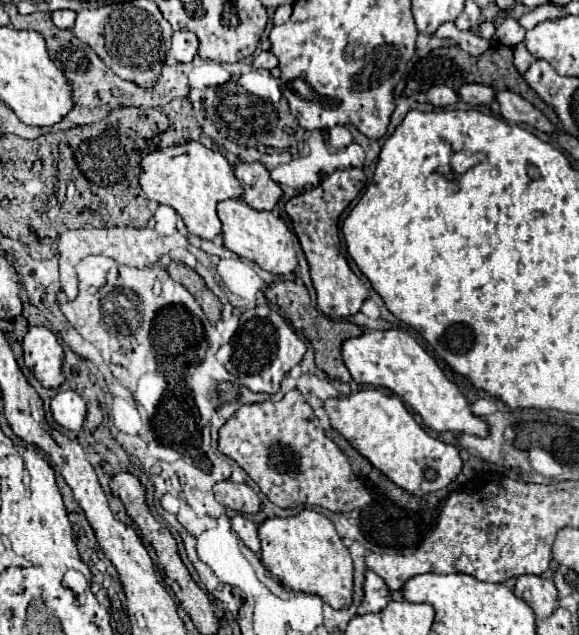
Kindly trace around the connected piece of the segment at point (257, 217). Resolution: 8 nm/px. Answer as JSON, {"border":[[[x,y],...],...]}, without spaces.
{"border":[[[229,198],[229,200],[219,202],[217,214],[223,224],[221,236],[223,236],[225,248],[233,250],[241,258],[253,260],[255,264],[259,264],[263,270],[267,270],[271,274],[289,276],[295,272],[297,256],[295,256],[295,248],[293,248],[293,232],[273,212],[255,210],[255,208],[247,206],[247,202],[243,202],[241,198]]]}

